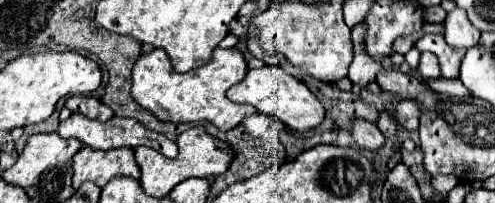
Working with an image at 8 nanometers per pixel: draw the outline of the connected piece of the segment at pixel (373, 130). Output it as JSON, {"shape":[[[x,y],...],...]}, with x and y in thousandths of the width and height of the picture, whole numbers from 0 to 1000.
{"shape":[[[725,586],[713,606],[713,635],[709,635],[713,675],[717,675],[717,704],[733,734],[745,734],[745,744],[766,744],[774,714],[778,714],[778,675],[774,655],[766,645],[762,616],[737,596],[737,586]]]}

